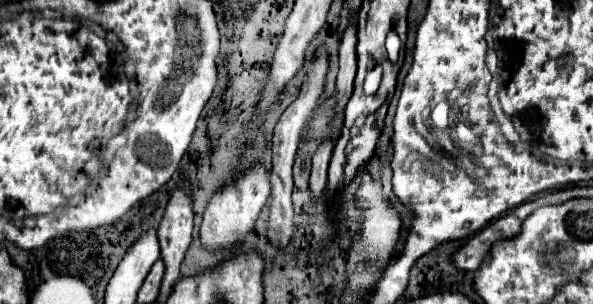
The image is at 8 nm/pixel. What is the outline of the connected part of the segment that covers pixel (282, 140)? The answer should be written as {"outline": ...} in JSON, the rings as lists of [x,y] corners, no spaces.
{"outline":[[[318,47],[316,51],[316,61],[314,67],[310,71],[310,75],[306,77],[298,99],[282,113],[276,129],[274,129],[274,137],[272,137],[272,171],[270,171],[270,185],[272,185],[272,193],[270,193],[270,223],[268,223],[268,243],[284,249],[288,247],[288,243],[292,241],[292,233],[294,233],[294,207],[292,207],[292,163],[294,163],[294,155],[298,149],[298,141],[300,141],[300,131],[306,125],[306,121],[310,119],[310,113],[316,109],[316,101],[322,93],[322,85],[324,85],[324,77],[326,77],[326,69],[328,69],[328,61],[326,61],[326,49]]]}

